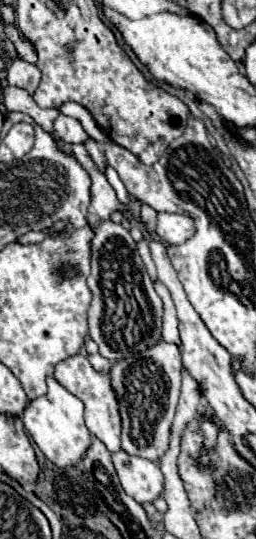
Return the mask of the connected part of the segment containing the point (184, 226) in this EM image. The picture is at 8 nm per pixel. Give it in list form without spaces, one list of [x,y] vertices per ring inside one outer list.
[[[161,212],[157,216],[157,234],[167,244],[183,244],[195,234],[195,222],[185,214]]]

